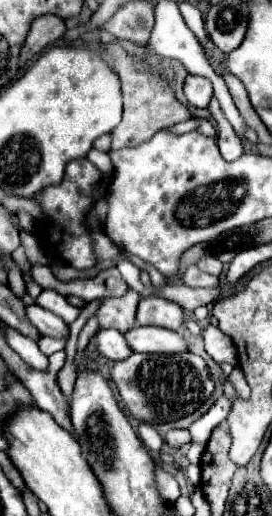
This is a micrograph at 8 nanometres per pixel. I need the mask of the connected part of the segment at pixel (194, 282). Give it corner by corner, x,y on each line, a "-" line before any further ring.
190,266
184,276
182,276
182,282
186,286
192,286
192,288
216,288
220,284
220,280
216,276
210,276
206,272
202,272
198,266

